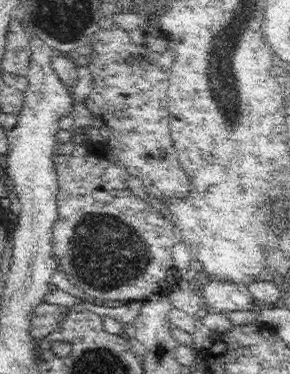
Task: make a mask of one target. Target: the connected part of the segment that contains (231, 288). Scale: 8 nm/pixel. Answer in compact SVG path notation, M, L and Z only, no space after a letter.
M214 280L199 288L206 305L206 311L212 315L225 315L236 311L254 311L257 306L253 302L248 289L235 284Z

